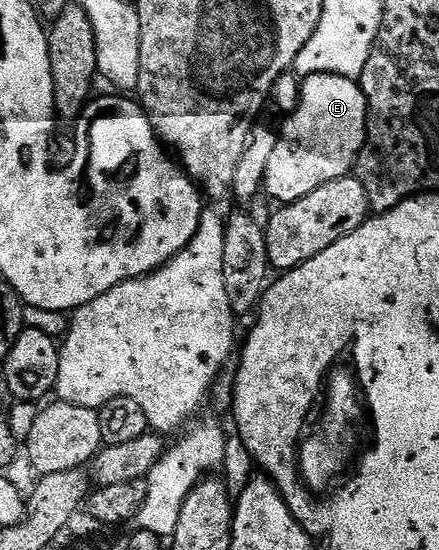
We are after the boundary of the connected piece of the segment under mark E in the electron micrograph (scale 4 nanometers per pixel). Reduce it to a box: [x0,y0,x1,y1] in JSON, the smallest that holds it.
[263,74,367,205]

